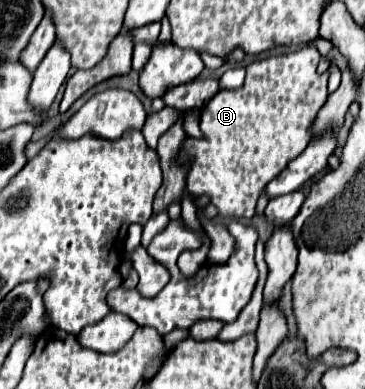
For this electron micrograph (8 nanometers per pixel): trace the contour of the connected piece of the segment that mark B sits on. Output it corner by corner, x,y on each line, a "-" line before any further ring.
304,47
286,55
272,55
258,59
246,67
246,81
240,89
220,89
202,109
200,129
202,137
186,137
178,161
186,165
186,191
190,195
206,195
222,217
252,219
256,201
266,183
272,181
294,157
298,157
310,143
310,125
318,109
328,99
328,77
318,75
316,67
320,53
314,47

